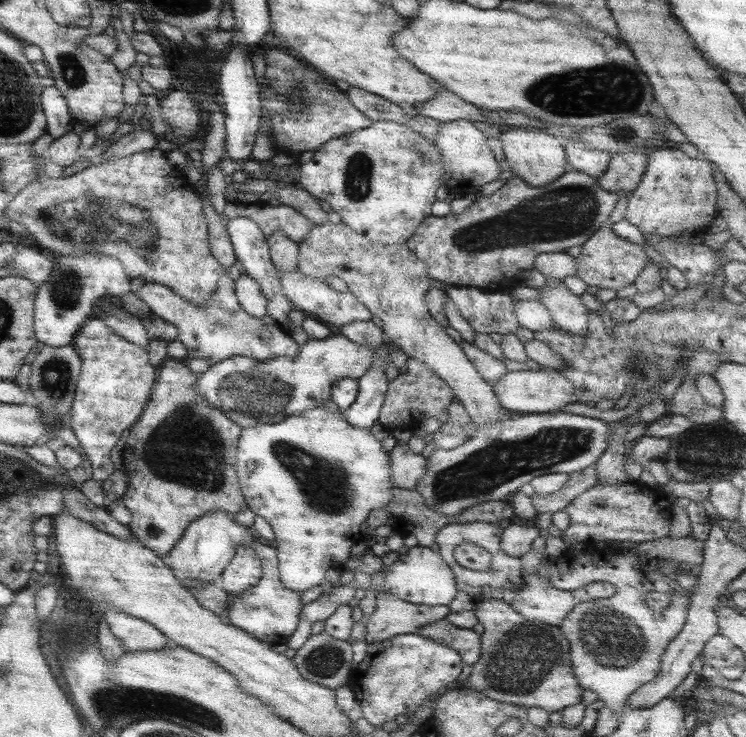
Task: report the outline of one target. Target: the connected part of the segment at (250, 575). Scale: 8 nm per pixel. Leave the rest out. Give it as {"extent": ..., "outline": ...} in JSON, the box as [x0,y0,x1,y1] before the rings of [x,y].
{"extent":[220,547,262,596],"outline":[[[238,547],[233,558],[221,573],[220,586],[231,596],[245,593],[252,586],[256,586],[262,578],[260,558],[249,547]]]}

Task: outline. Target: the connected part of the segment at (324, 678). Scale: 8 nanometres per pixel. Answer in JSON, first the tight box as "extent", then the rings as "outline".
{"extent":[291,632,352,690],"outline":[[[321,632],[311,635],[291,659],[304,678],[336,690],[352,673],[352,654],[348,641],[336,640]]]}

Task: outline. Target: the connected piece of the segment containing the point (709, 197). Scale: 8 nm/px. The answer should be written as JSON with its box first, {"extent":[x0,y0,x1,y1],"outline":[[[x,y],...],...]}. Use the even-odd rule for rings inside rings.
{"extent":[624,147,718,236],"outline":[[[676,147],[646,151],[648,163],[639,185],[628,195],[624,219],[637,226],[645,236],[672,236],[694,229],[708,231],[710,222],[718,216],[717,175],[714,164],[700,158],[689,158]]]}

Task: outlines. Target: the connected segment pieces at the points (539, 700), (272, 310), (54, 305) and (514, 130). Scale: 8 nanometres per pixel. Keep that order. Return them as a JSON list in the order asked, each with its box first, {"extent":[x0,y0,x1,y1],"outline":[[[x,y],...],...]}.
[{"extent":[435,601,583,712],"outline":[[[480,601],[475,615],[484,626],[481,635],[481,653],[463,685],[457,680],[450,686],[435,692],[441,696],[451,689],[481,692],[496,702],[512,703],[529,708],[541,708],[546,712],[561,712],[563,708],[582,703],[583,688],[574,678],[570,662],[570,646],[559,627],[544,622],[526,620],[507,602]]]},{"extent":[226,216,293,333],"outline":[[[245,216],[229,219],[226,221],[226,228],[231,238],[230,242],[233,244],[233,251],[238,262],[242,264],[245,274],[257,280],[260,290],[266,296],[266,301],[268,301],[266,314],[272,317],[282,329],[289,333],[293,323],[288,318],[288,314],[290,314],[293,306],[290,304],[288,298],[282,294],[283,288],[279,279],[279,271],[272,264],[267,237],[264,236],[264,233],[253,220]]]},{"extent":[33,254,131,348],"outline":[[[105,254],[82,256],[55,256],[51,276],[37,287],[34,300],[33,331],[39,344],[58,348],[72,344],[76,334],[93,316],[100,296],[109,294],[115,298],[130,291],[131,278],[116,258]]]},{"extent":[499,127,569,187],"outline":[[[512,127],[503,129],[499,139],[509,171],[530,186],[540,187],[550,184],[569,170],[564,141],[555,131]]]}]

